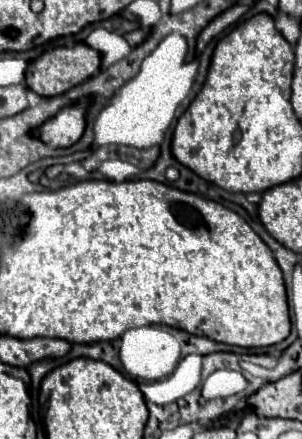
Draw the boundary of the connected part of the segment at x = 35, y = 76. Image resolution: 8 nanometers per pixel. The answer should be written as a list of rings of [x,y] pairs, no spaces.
[[[75,44],[73,48],[55,48],[49,52],[43,52],[37,60],[33,60],[25,72],[25,84],[29,90],[33,90],[35,94],[43,96],[43,98],[53,98],[59,96],[67,90],[71,90],[73,86],[81,84],[83,80],[87,80],[89,76],[93,76],[99,70],[101,58],[99,54],[89,48],[87,44]]]

